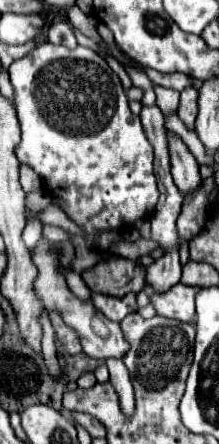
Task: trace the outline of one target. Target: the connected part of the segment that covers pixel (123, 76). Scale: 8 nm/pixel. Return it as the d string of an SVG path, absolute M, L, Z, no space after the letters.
M108 57L108 65L112 67L112 71L120 77L120 81L122 81L122 87L124 87L124 91L128 91L130 87L132 87L132 83L130 83L130 77L128 77L128 73L124 71L124 67L114 59L114 57Z

